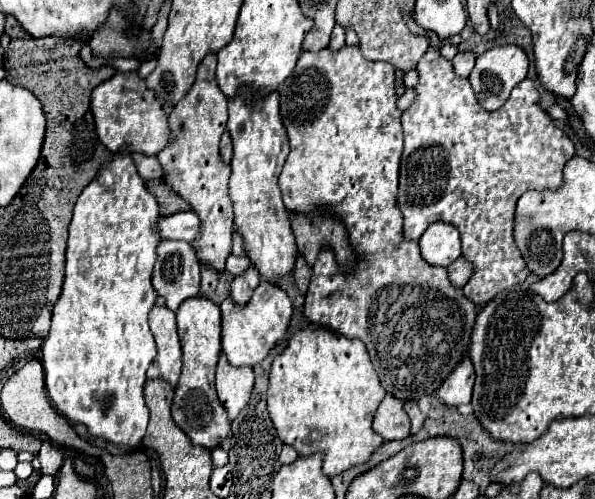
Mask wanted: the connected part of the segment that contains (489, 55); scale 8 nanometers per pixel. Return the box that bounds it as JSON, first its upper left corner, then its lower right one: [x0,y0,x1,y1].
[469,45,529,111]

